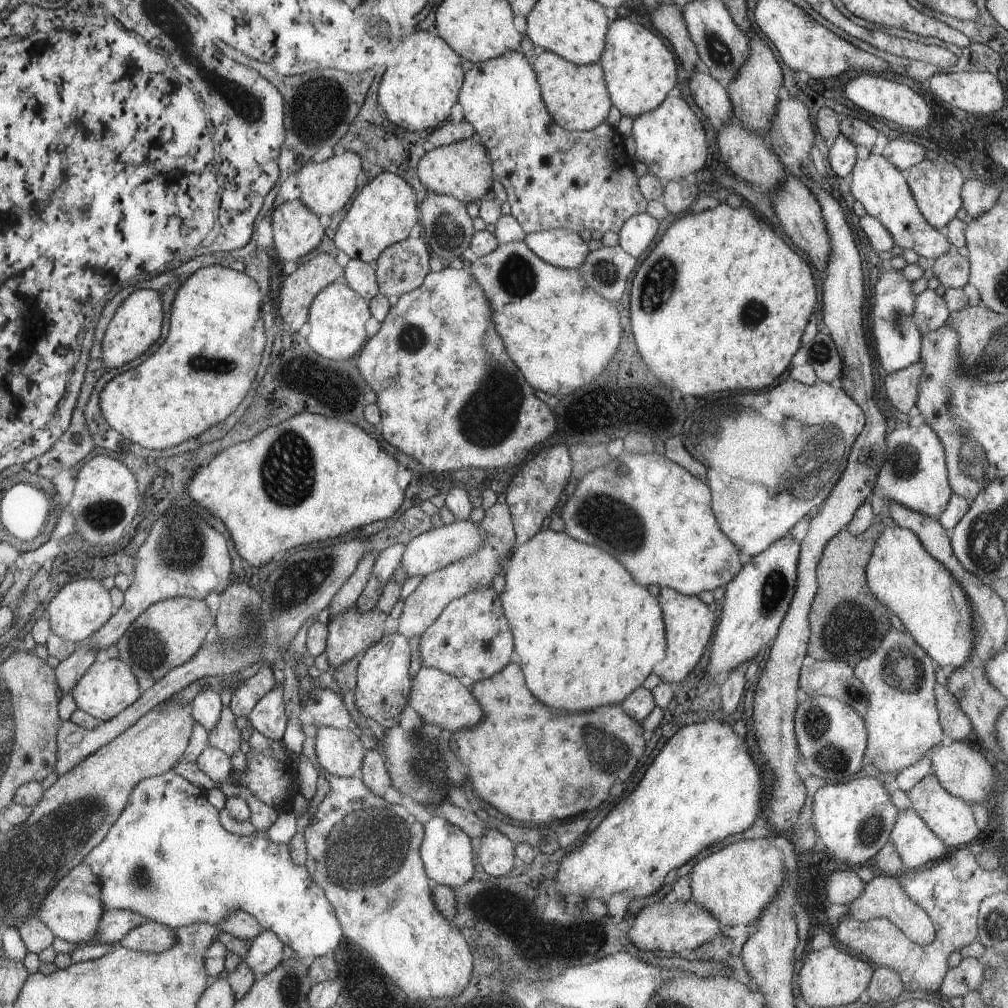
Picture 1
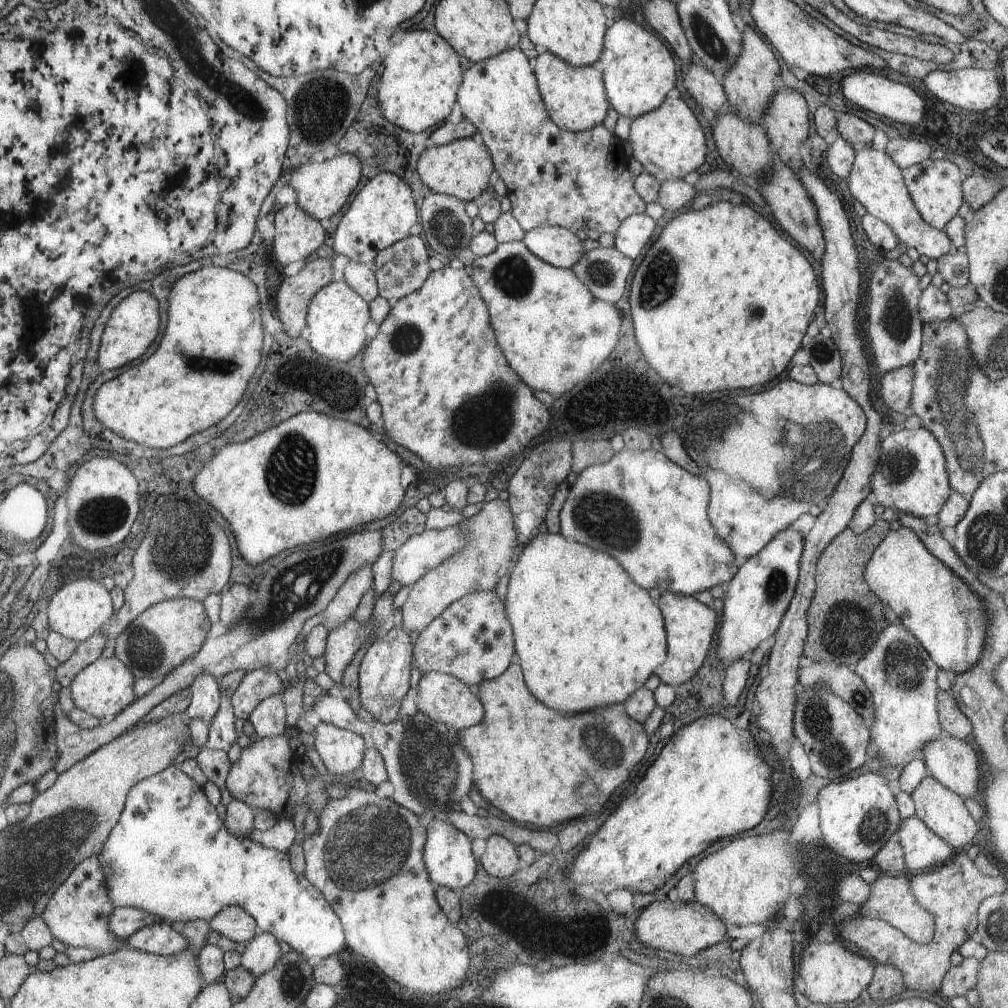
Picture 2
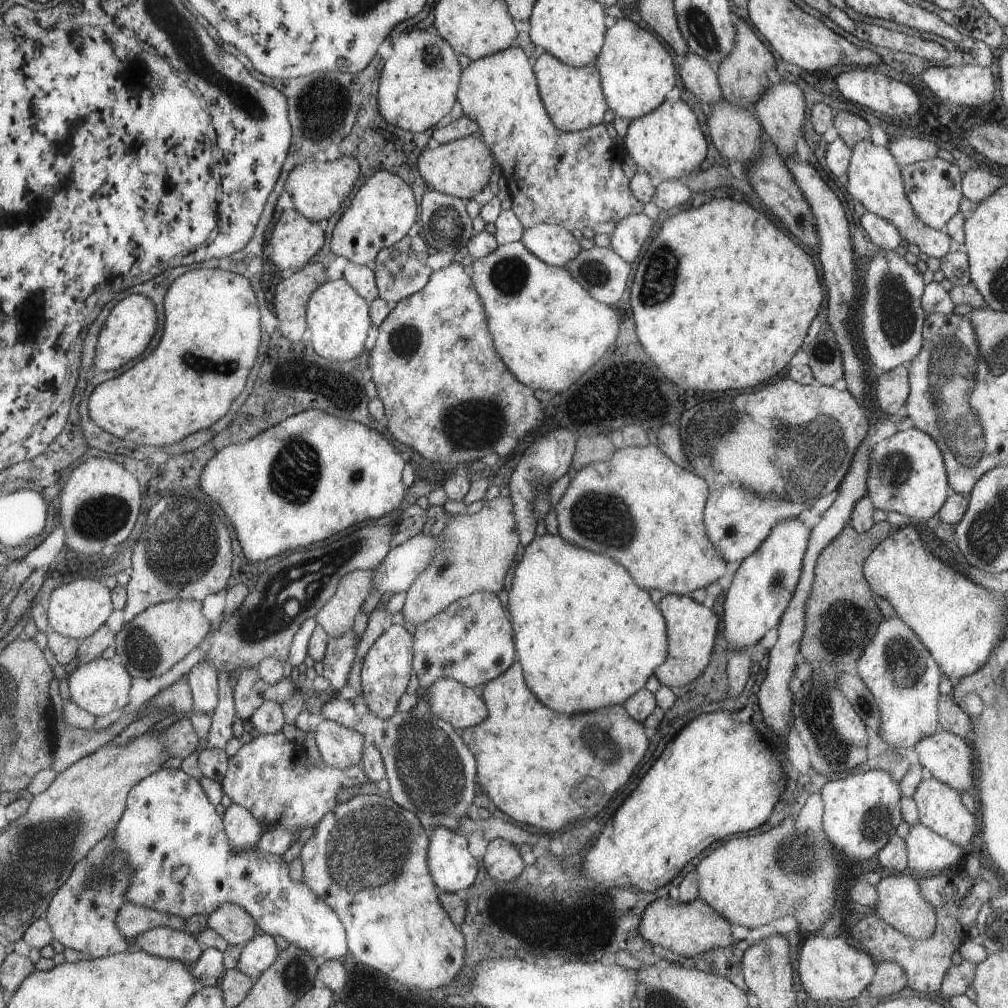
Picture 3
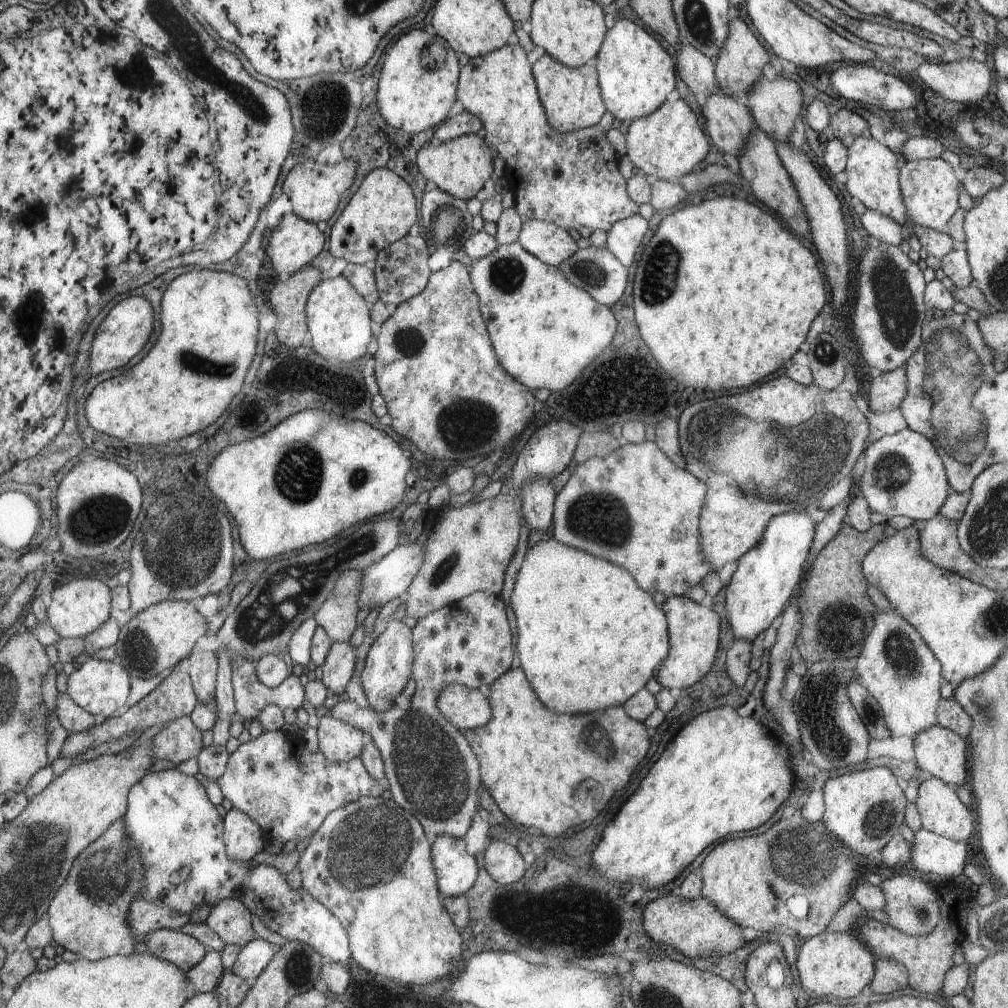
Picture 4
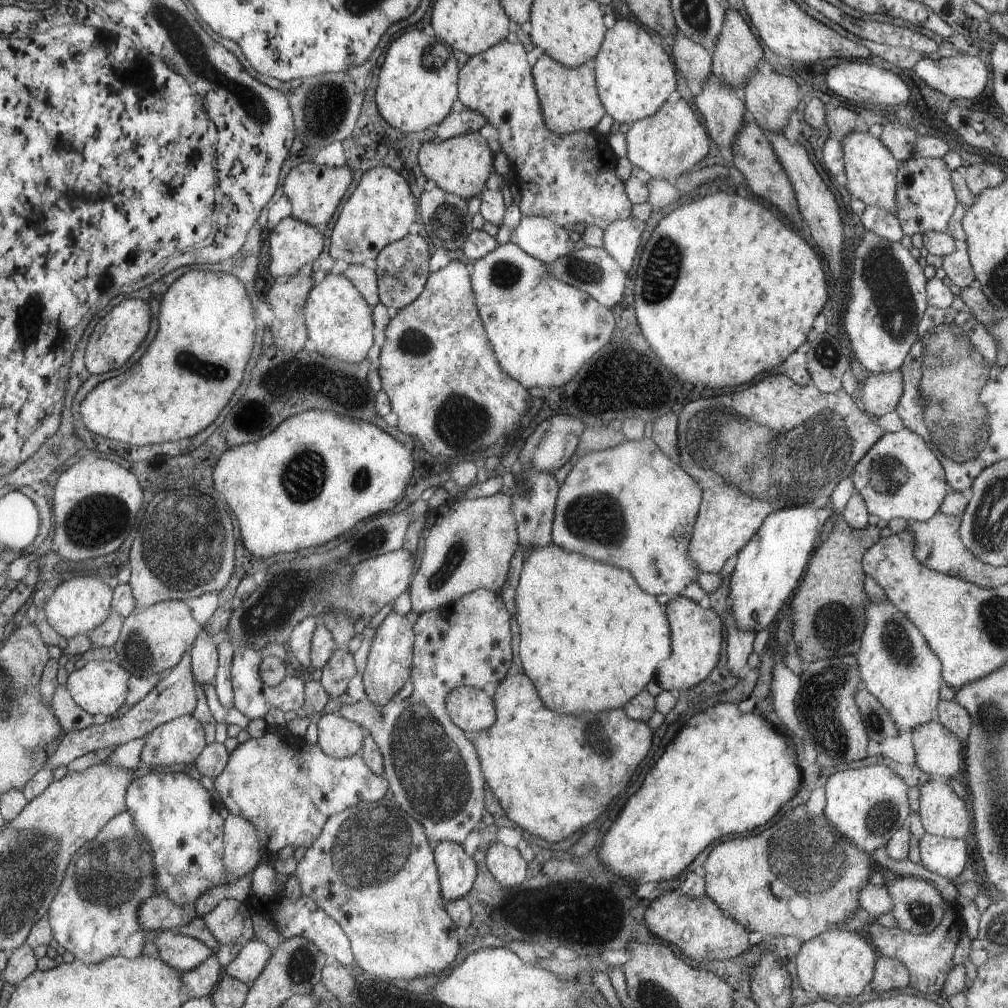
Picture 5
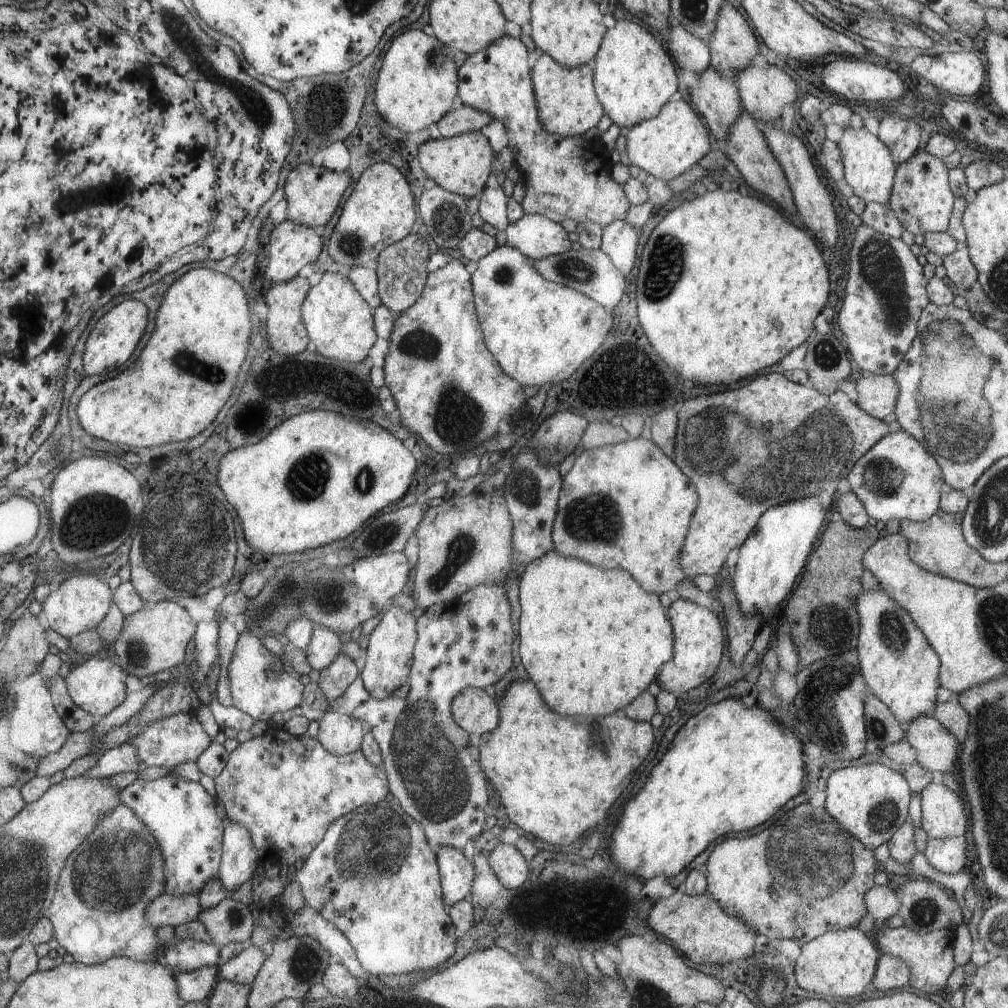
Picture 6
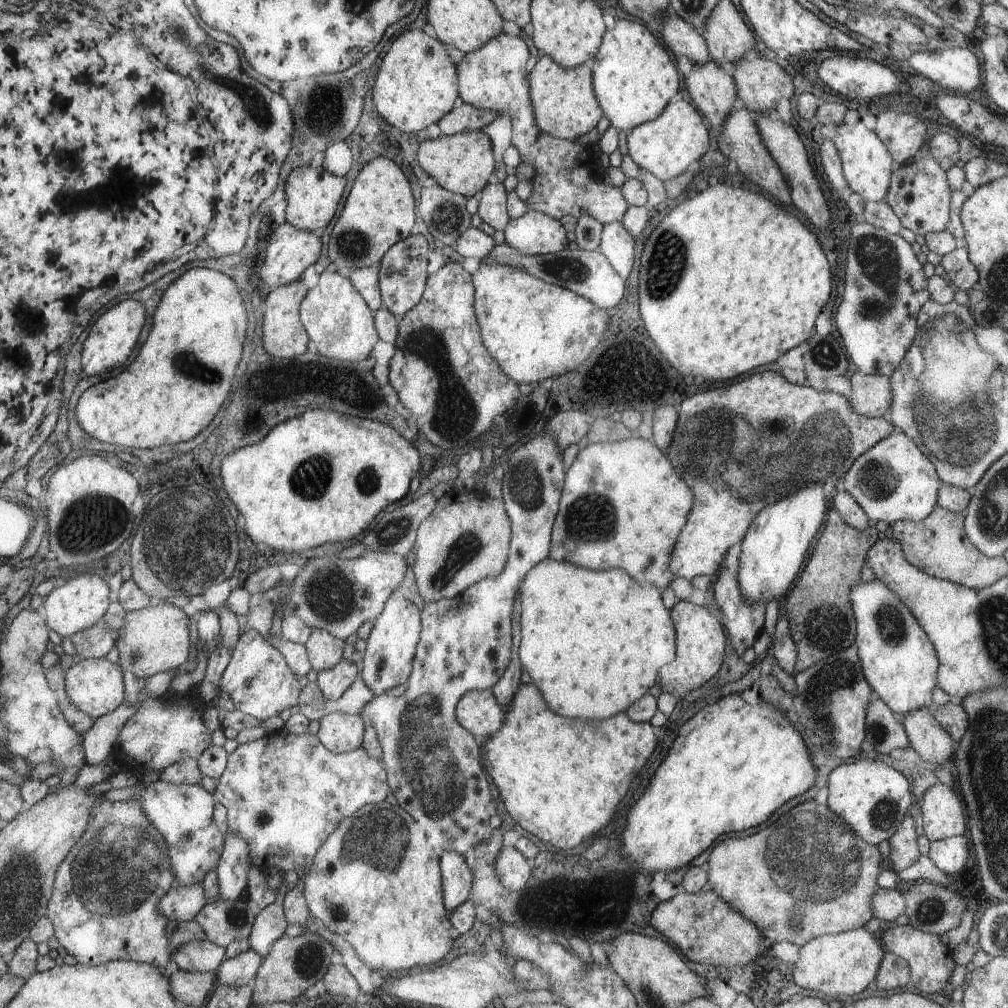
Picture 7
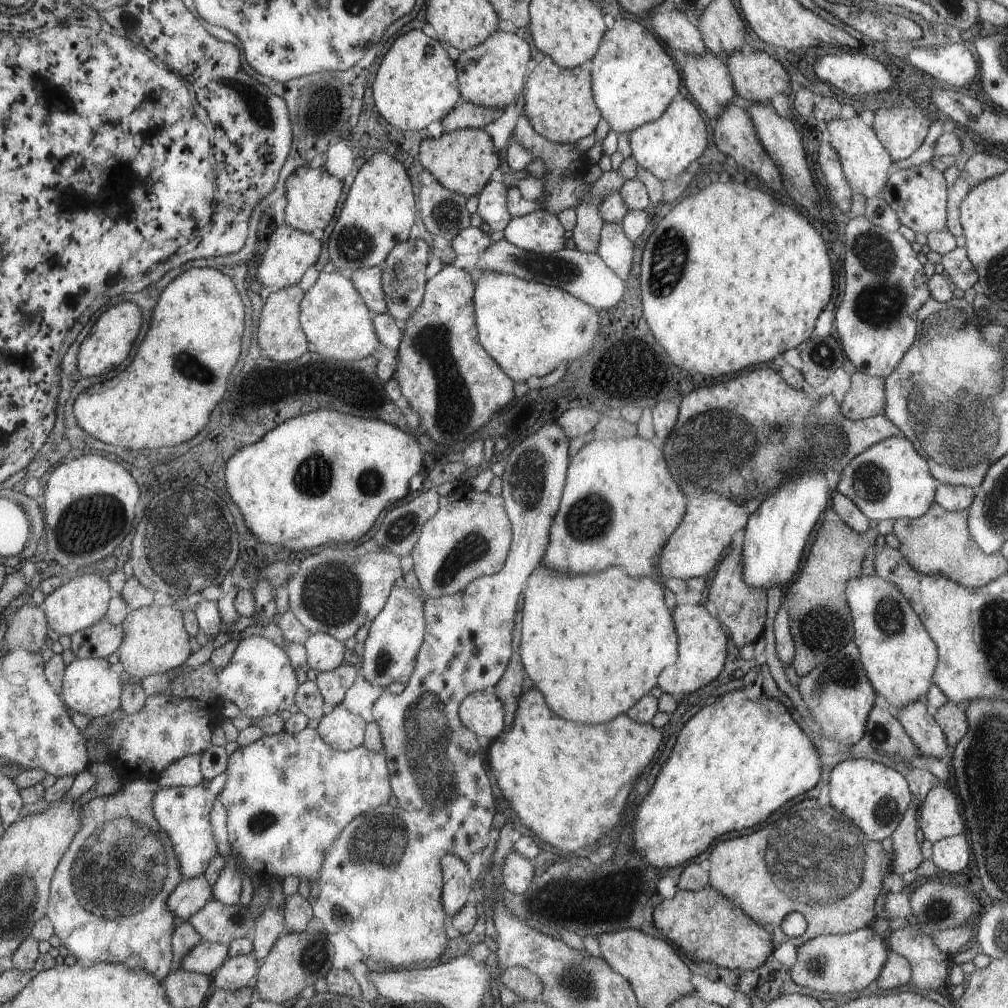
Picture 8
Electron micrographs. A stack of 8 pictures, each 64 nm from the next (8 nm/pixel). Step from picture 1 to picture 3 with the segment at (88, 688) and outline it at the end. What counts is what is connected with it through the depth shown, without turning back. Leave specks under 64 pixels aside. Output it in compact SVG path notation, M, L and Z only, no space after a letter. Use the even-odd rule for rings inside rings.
M100 658L86 665L79 665L68 677L69 696L78 707L97 718L104 717L128 704L126 692L130 690L130 674L122 664Z

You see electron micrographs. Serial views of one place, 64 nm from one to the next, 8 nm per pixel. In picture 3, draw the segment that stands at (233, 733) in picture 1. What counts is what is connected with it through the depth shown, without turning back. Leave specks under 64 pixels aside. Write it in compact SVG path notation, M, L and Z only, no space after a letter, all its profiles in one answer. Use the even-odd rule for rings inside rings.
M220 670L218 677L218 705L212 716L212 727L207 737L207 748L216 748L225 750L228 742L234 737L232 726L236 718L235 701L233 698L233 689L230 685L230 676L228 672Z

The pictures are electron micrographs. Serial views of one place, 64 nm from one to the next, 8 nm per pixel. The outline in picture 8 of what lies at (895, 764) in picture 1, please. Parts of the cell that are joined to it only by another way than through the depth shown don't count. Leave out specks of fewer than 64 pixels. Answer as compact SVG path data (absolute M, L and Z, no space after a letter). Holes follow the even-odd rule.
M878 575L860 576L848 582L849 609L856 631L856 643L869 681L880 697L892 706L892 712L916 701L926 702L937 668L937 643L925 629L919 614L897 585Z

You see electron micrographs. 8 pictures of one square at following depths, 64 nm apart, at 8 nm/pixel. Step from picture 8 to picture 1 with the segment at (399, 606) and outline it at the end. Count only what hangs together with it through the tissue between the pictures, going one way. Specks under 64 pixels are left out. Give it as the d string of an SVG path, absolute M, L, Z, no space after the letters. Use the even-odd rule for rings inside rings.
M399 633L385 637L364 653L357 670L357 692L354 705L366 720L375 720L382 728L392 729L400 723L400 714L410 695L410 644Z

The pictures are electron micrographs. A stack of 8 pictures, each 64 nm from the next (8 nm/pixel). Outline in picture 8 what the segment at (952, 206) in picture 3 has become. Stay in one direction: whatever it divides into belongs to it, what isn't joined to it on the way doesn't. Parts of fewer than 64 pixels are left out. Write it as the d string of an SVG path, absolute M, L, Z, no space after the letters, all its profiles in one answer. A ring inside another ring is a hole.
M931 160L907 169L892 170L888 184L879 194L896 212L901 224L915 233L923 232L926 235L942 231L946 226L946 214L949 214L949 210L946 210L949 188L942 176L943 172L938 172L930 162Z

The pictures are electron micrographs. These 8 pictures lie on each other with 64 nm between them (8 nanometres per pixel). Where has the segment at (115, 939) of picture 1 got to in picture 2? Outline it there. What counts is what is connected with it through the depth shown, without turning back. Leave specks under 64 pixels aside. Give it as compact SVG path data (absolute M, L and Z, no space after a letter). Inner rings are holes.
M117 907L113 910L113 914L109 920L109 927L114 934L122 941L126 941L133 936L138 930L145 929L146 926L154 926L165 922L160 916L155 916L138 908Z

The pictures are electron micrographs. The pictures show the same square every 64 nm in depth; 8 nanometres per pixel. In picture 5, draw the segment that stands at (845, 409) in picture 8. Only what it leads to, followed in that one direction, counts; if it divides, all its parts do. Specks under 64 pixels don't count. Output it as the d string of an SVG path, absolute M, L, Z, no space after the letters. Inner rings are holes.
M899 369L892 373L869 375L858 392L861 394L861 403L866 407L866 412L874 418L880 418L897 409L904 389L904 376Z

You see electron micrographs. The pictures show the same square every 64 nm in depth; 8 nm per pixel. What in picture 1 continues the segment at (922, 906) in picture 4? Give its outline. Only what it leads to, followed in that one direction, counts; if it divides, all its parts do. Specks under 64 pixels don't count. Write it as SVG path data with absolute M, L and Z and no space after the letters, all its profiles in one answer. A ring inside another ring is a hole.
M892 875L875 876L873 880L866 883L864 894L848 906L848 915L851 919L857 919L859 922L867 922L876 918L886 918L894 926L905 932L910 940L918 945L928 945L936 937L936 926L931 916L918 905L911 896L906 893L902 882L898 882L898 877Z

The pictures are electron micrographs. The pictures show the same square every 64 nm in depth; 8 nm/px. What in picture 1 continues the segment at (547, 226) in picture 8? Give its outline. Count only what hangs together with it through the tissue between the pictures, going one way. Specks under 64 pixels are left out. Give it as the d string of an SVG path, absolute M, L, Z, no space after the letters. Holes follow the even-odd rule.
M540 230L525 234L523 241L551 266L578 269L589 257L588 244L570 230Z

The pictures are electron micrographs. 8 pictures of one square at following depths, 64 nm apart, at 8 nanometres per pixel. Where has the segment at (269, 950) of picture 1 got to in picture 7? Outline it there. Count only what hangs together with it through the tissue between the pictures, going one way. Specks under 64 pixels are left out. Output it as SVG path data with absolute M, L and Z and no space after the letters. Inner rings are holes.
M251 948L238 956L225 959L215 970L217 984L241 987L256 980L264 958Z

